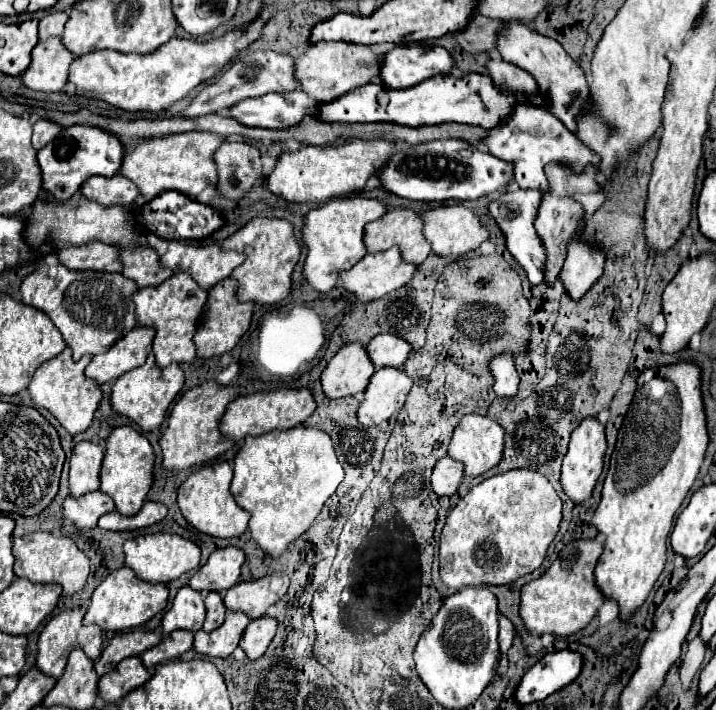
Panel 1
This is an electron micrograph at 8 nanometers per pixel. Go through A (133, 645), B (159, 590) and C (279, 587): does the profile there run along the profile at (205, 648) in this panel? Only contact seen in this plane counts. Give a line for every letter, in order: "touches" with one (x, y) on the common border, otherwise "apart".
A: apart
B: apart
C: touches (240, 612)

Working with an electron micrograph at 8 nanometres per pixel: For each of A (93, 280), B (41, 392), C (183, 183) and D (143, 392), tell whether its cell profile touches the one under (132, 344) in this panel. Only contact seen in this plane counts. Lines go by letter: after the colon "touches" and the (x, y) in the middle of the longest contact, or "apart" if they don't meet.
A: touches (115, 342)
B: touches (89, 376)
C: apart
D: touches (131, 368)

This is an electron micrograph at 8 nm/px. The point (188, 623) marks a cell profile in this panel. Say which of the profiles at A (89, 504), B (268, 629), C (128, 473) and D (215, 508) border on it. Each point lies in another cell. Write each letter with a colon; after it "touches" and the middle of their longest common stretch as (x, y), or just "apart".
A: apart
B: apart
C: apart
D: apart

